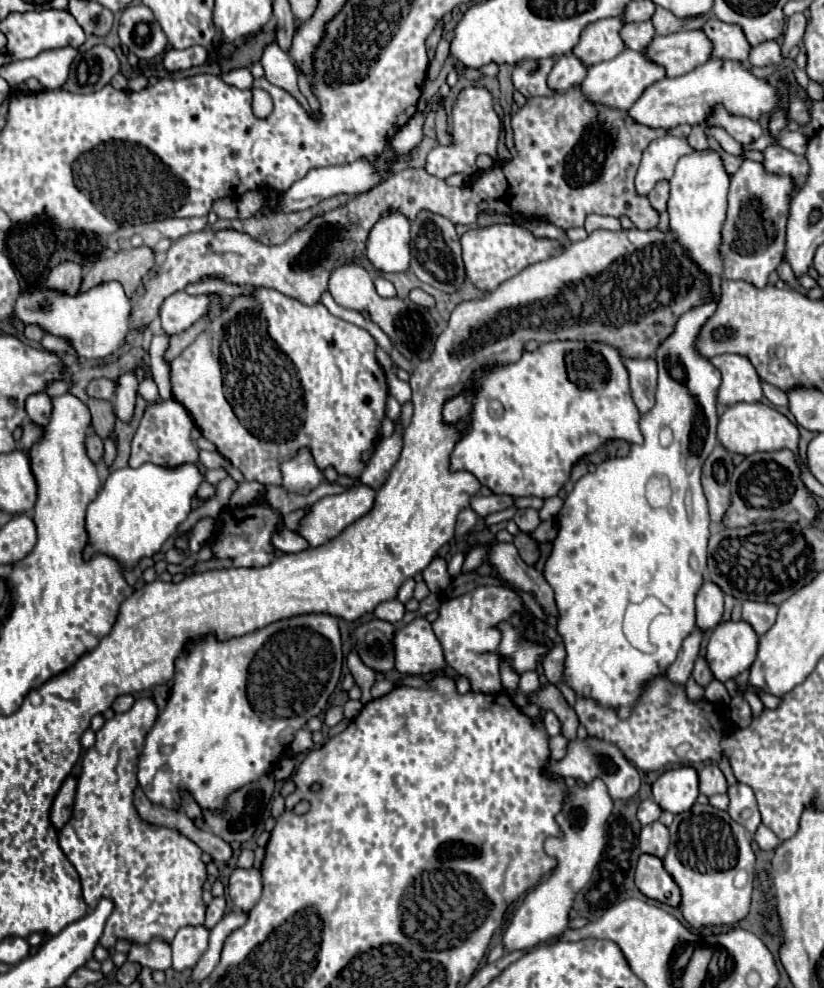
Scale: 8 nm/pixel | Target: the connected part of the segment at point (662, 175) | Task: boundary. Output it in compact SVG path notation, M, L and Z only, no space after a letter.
M665 135L661 139L655 139L649 143L649 147L643 151L643 159L637 171L635 187L639 195L647 195L659 179L671 179L673 167L679 157L687 155L687 151L693 151L687 143L687 139Z

